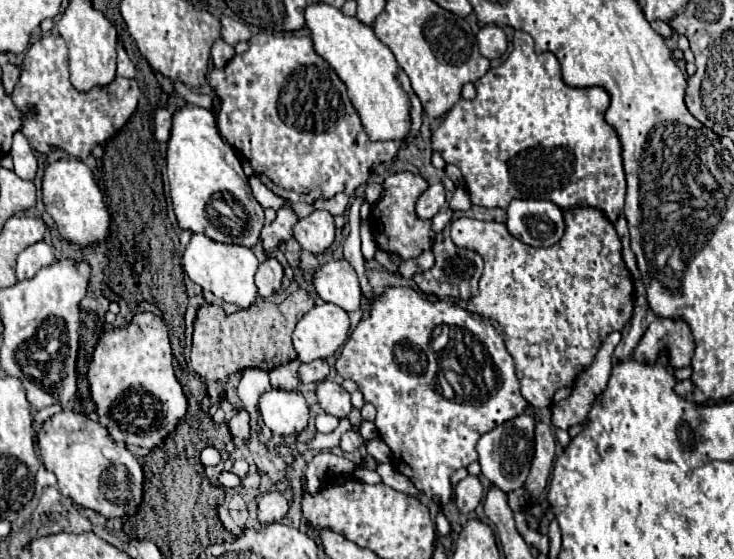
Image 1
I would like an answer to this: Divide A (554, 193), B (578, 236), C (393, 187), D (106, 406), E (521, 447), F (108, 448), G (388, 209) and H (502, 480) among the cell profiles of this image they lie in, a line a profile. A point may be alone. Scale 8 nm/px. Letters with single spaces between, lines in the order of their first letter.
A
B
C G
D
E H
F

